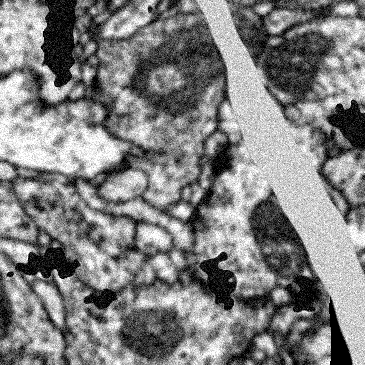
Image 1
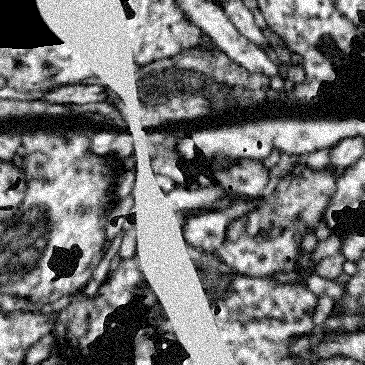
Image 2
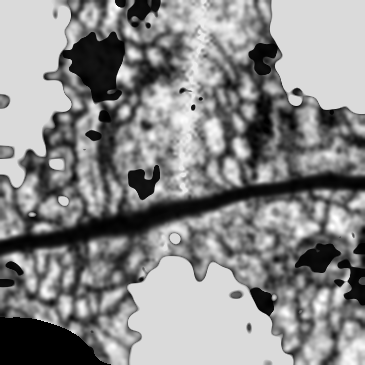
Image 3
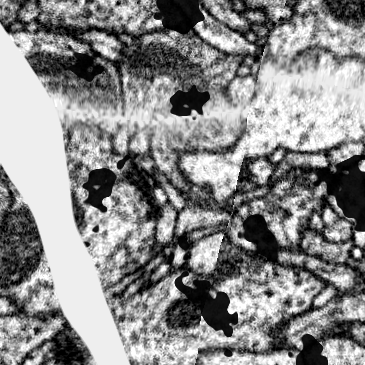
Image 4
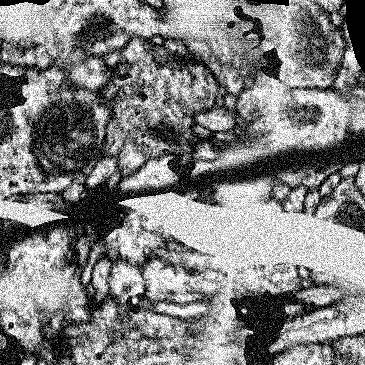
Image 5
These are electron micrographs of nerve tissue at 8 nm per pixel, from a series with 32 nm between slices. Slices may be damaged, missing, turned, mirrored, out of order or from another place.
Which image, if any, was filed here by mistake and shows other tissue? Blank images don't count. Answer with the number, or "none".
3

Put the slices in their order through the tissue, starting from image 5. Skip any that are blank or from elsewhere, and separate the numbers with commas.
5, 4, 2, 1

